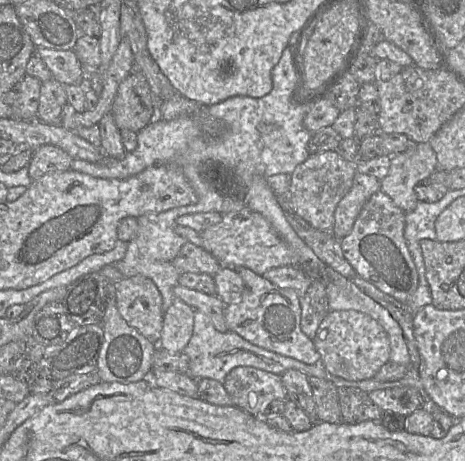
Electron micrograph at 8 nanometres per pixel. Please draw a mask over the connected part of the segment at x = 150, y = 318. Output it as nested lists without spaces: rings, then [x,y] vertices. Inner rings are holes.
[[[141,275],[123,278],[114,284],[120,316],[147,340],[158,345],[164,313],[162,297],[156,285]]]

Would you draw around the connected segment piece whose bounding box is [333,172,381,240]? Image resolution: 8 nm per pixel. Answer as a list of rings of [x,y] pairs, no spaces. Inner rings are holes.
[[[356,172],[351,189],[338,203],[334,212],[333,235],[342,240],[352,230],[365,203],[380,189],[380,181],[374,176]]]

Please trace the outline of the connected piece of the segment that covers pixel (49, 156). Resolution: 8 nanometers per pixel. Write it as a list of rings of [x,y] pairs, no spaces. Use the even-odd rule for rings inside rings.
[[[42,145],[33,150],[28,164],[28,175],[36,180],[49,173],[58,173],[70,169],[73,158],[61,148],[52,145]]]

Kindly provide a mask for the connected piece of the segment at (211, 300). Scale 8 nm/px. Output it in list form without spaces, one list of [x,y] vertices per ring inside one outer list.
[[[176,285],[173,290],[175,298],[180,299],[195,311],[201,311],[212,322],[219,332],[228,332],[224,318],[225,304],[216,295],[207,295],[202,292],[192,290],[180,285]]]

